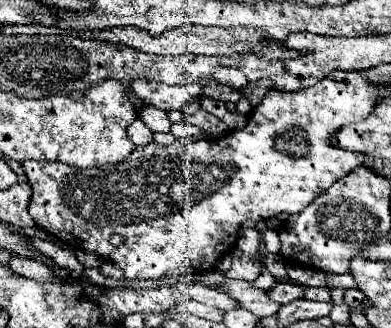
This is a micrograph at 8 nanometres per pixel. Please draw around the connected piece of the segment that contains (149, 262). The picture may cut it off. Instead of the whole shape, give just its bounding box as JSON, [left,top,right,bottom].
[23,71,375,279]

